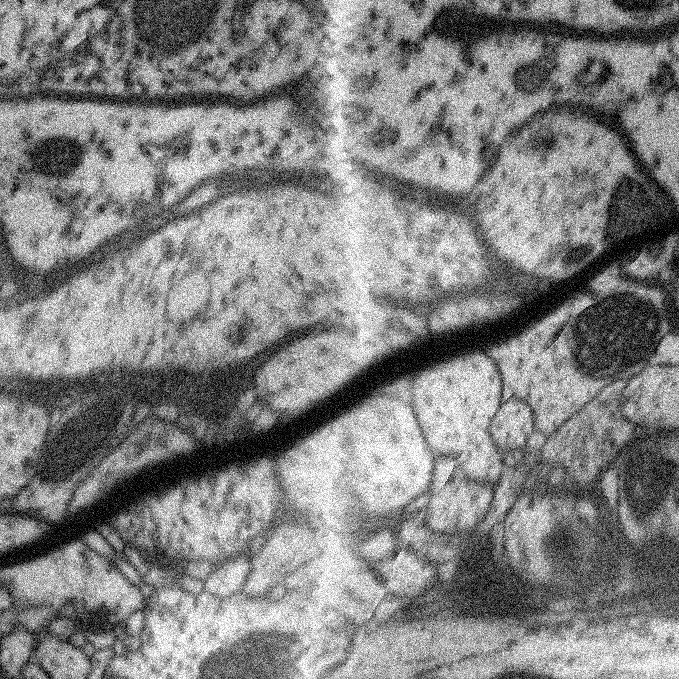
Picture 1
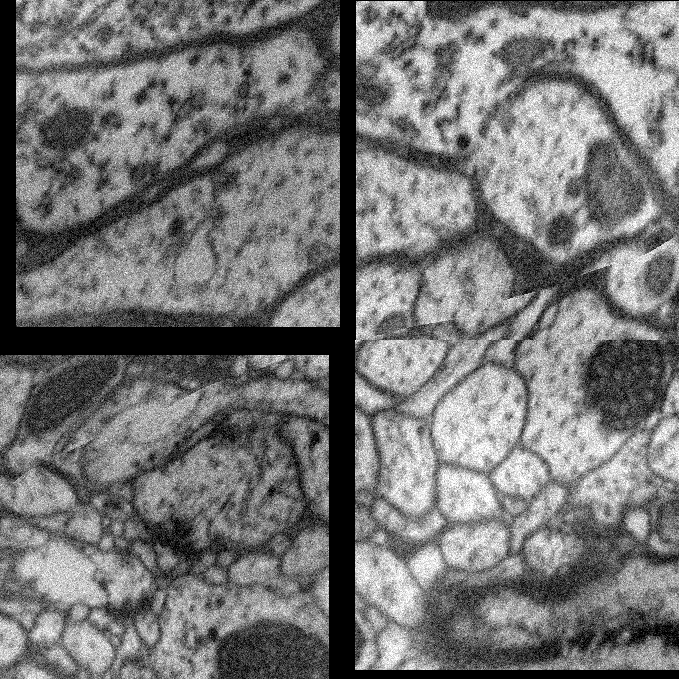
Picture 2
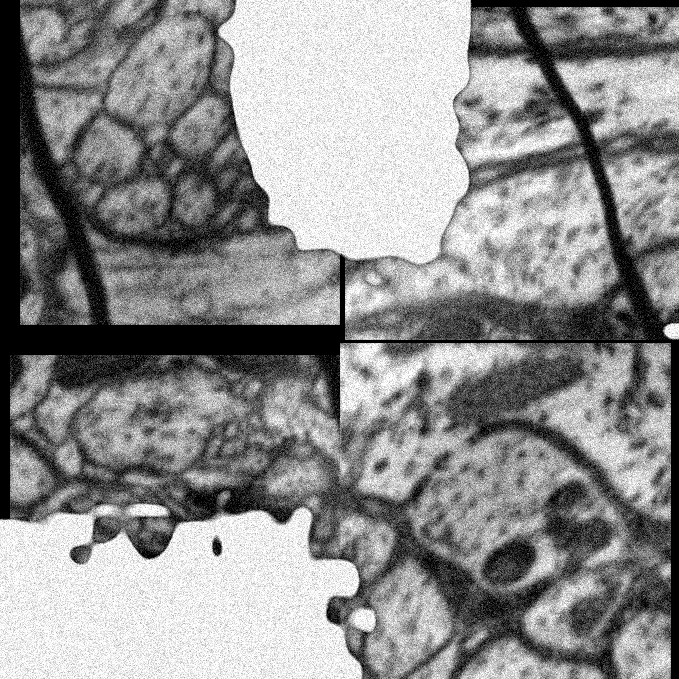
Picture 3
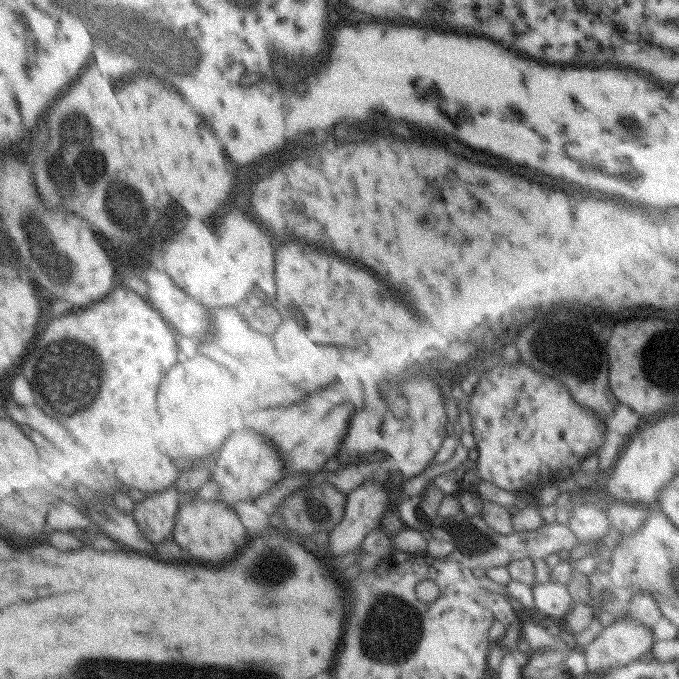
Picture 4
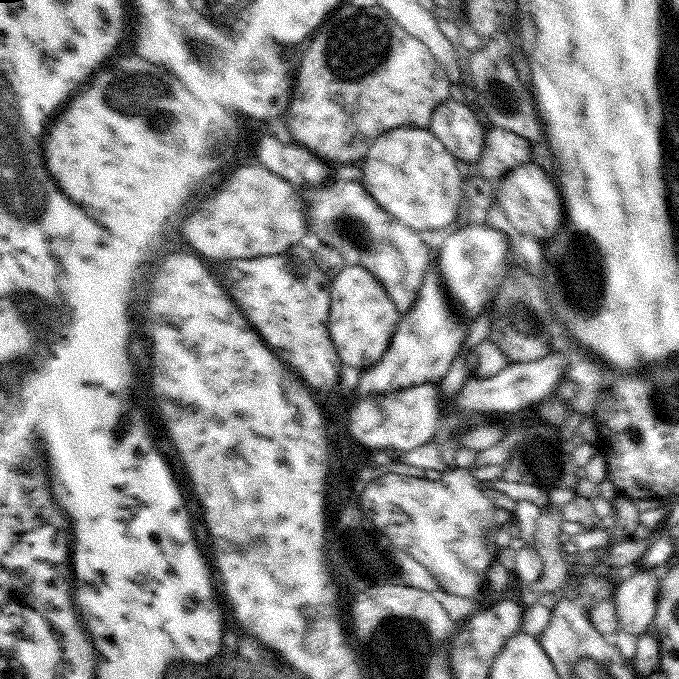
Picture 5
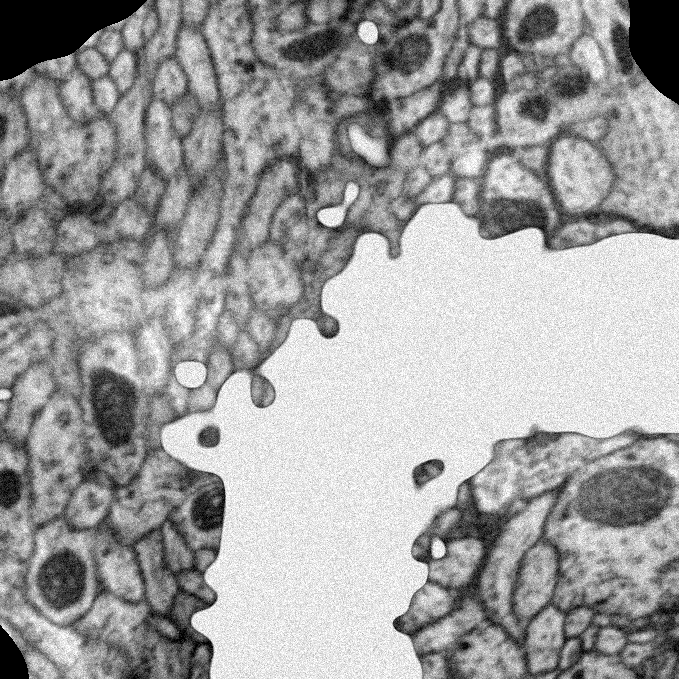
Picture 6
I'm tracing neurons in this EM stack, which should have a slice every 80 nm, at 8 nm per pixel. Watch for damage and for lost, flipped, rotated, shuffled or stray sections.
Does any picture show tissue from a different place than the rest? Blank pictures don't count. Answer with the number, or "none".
6

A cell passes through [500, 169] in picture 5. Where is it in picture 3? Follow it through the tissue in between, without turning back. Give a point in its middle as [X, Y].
[192, 200]

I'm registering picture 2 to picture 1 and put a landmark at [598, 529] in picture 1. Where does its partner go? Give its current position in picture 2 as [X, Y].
[625, 558]

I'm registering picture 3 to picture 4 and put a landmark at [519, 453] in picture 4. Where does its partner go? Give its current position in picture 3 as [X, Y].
[154, 441]

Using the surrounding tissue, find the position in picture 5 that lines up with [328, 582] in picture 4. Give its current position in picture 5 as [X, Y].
[610, 332]

